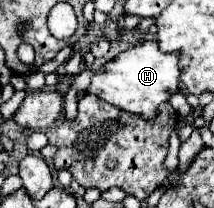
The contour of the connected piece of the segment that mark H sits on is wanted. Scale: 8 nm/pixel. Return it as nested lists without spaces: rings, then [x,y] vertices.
[[[142,42],[134,48],[120,52],[114,60],[106,62],[104,72],[92,76],[92,82],[86,92],[106,100],[108,104],[114,104],[124,112],[138,114],[150,120],[158,114],[158,106],[170,100],[174,92],[178,92],[178,78],[180,78],[178,56],[160,52],[158,42]]]

